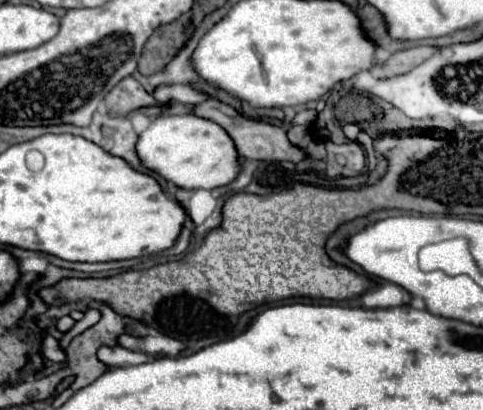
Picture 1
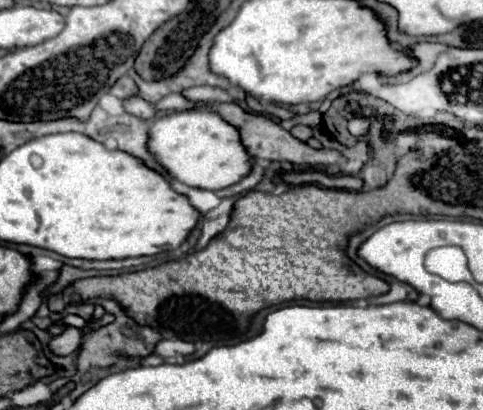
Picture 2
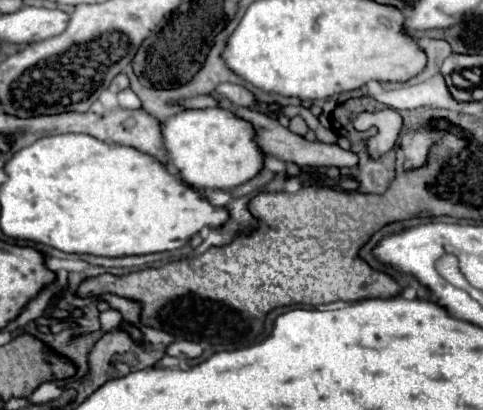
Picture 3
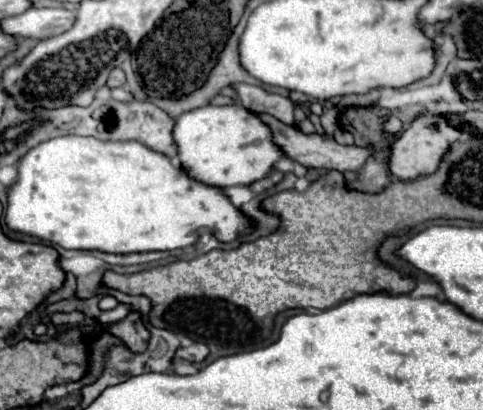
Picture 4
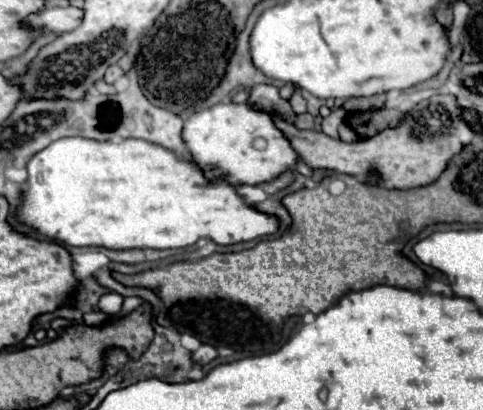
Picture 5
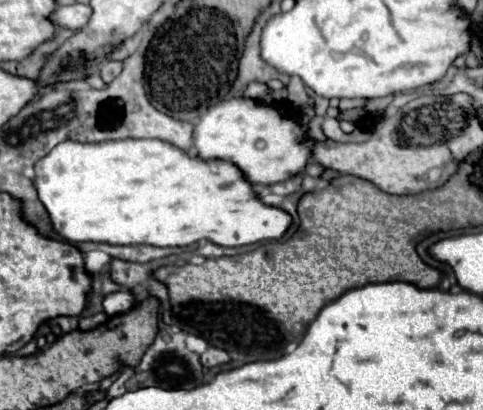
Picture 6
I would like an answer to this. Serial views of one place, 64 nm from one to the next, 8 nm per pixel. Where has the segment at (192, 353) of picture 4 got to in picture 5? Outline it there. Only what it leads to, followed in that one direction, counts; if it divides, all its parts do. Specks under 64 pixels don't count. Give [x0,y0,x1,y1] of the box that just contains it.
[192,344,218,364]

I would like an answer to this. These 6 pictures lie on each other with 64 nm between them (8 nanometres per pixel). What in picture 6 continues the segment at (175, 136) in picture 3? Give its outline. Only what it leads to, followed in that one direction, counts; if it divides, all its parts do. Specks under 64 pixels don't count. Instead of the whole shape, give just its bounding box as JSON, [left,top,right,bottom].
[194,98,312,184]

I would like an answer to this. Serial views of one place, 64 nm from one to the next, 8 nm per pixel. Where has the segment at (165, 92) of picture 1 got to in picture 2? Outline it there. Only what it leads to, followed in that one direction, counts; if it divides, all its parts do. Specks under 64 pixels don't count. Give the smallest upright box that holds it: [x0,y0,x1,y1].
[182,86,234,102]

